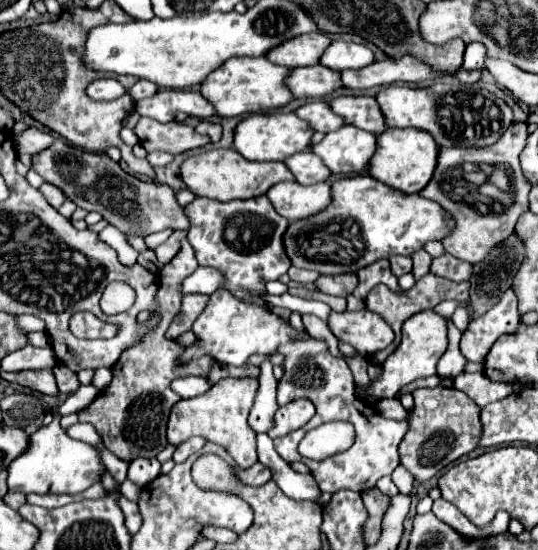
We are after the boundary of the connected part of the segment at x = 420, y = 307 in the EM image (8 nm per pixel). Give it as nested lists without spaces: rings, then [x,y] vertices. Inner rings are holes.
[[[431,273],[425,275],[423,279],[419,279],[409,291],[401,291],[401,293],[391,291],[387,285],[377,285],[377,287],[373,287],[371,293],[369,293],[367,299],[365,299],[367,309],[371,309],[373,313],[379,313],[379,315],[391,325],[391,329],[395,331],[395,341],[393,341],[387,349],[383,349],[383,351],[371,355],[369,361],[373,361],[373,363],[383,363],[383,361],[395,351],[395,347],[397,347],[399,341],[401,341],[401,325],[403,325],[403,321],[409,319],[411,315],[415,315],[415,313],[419,313],[419,311],[425,311],[425,309],[433,309],[437,303],[441,303],[441,301],[445,301],[445,299],[467,301],[467,297],[469,297],[469,283],[467,283],[467,281],[455,283],[455,281],[449,281],[449,279],[431,275]]]

